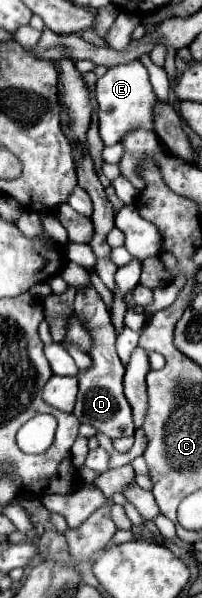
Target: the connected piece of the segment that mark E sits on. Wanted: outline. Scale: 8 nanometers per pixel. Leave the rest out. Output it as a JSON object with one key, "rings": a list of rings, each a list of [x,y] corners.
{"rings":[[[133,60],[129,64],[121,64],[121,66],[109,68],[105,72],[105,76],[101,76],[97,80],[95,100],[99,104],[99,108],[97,108],[99,136],[101,136],[105,146],[117,144],[131,128],[153,128],[151,108],[153,108],[157,96],[151,90],[149,72],[139,60]]]}

